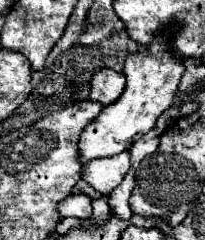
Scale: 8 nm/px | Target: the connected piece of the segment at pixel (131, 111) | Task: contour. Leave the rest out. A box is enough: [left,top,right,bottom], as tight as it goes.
[78,33,184,165]

